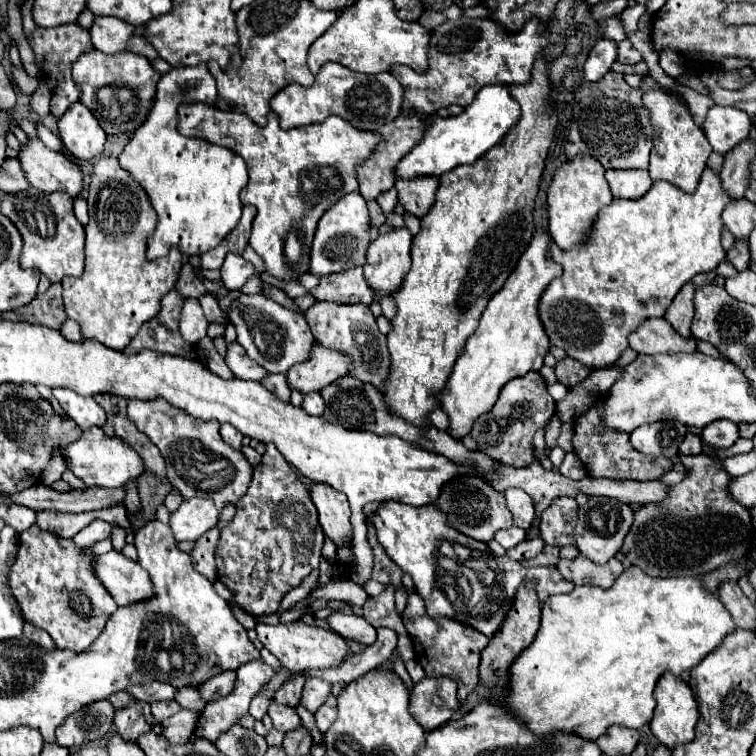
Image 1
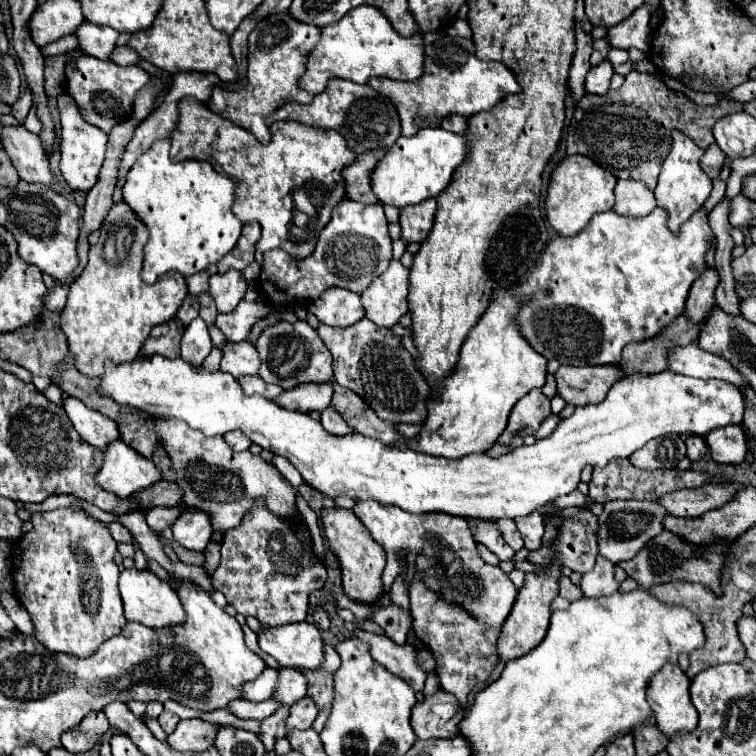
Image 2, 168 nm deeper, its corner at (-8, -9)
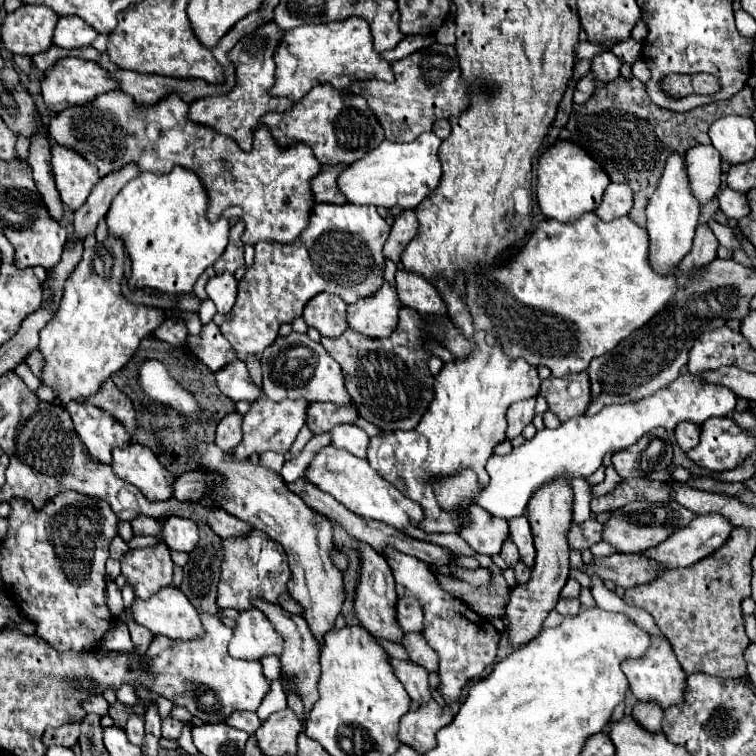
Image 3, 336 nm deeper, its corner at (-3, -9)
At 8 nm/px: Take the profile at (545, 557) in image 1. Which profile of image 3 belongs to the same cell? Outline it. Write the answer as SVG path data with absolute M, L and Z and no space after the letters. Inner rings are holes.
M558 599L556 611L560 615L576 615L580 611L580 599Z

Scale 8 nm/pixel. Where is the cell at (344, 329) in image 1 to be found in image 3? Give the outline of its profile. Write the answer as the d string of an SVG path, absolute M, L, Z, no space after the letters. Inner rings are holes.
M402 307L400 311L400 321L398 327L392 331L390 337L386 339L366 339L366 335L358 335L358 331L344 331L340 337L330 339L330 337L322 337L322 345L324 349L340 363L342 373L344 373L344 383L346 383L346 391L352 397L360 417L364 417L366 421L374 423L376 427L380 427L382 431L396 431L396 429L414 429L416 423L422 419L422 415L426 413L430 401L432 401L432 383L434 377L426 367L426 359L432 355L430 351L426 351L422 347L422 339L430 339L424 331L422 325L418 325L418 311L410 309L410 307Z

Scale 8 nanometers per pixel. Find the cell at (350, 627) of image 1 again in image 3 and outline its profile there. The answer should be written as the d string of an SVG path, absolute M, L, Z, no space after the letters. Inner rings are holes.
M390 657L390 665L394 669L394 675L400 679L404 689L408 691L410 699L418 701L420 705L426 703L432 695L428 691L428 671L412 661L400 661Z

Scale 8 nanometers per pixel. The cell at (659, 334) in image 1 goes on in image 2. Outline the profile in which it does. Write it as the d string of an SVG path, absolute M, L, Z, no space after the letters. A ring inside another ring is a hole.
M697 343L687 347L677 347L669 355L669 369L697 379L721 379L735 387L747 385L747 379L739 375L739 371L735 371L731 363L727 363L723 357L715 357L711 353L701 351Z

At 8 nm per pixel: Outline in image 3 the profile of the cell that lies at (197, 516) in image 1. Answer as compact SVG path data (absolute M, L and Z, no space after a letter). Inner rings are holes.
M170 517L164 521L162 539L170 549L190 553L198 545L198 525L190 519Z

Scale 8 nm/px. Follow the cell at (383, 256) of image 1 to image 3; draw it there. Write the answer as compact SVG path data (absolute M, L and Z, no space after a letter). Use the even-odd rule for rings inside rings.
M384 281L380 291L348 305L348 325L368 337L388 337L398 323L400 309L396 285Z

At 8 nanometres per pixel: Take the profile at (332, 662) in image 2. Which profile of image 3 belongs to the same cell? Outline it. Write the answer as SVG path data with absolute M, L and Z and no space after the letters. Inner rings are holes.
M254 599L254 607L258 607L276 627L278 633L282 633L282 637L286 639L286 649L280 657L282 663L282 673L286 673L290 677L290 681L294 683L296 691L300 693L300 699L304 703L304 721L310 717L310 711L314 707L314 701L318 701L318 679L320 679L320 641L312 635L306 619L302 615L294 615L284 611L278 605L266 603L262 599Z

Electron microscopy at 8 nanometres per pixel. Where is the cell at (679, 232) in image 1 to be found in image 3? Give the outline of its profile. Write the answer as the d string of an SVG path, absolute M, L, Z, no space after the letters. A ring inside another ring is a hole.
M586 213L572 223L558 223L554 219L542 221L524 249L504 269L488 273L472 271L466 275L466 303L474 315L474 327L484 329L488 333L488 343L498 341L512 359L522 357L534 367L546 365L554 377L584 371L594 357L612 351L638 327L646 325L662 311L668 299L676 295L678 277L674 273L654 273L648 259L648 247L648 231L628 215L608 223L594 213Z

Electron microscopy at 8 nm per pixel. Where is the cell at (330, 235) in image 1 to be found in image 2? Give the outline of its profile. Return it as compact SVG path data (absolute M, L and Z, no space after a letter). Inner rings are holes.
M341 201L331 221L323 227L315 251L305 259L295 259L287 251L273 249L263 253L261 275L257 289L273 305L285 305L293 299L317 299L329 287L343 287L353 293L363 293L373 279L377 279L391 261L391 237L381 203L363 205L355 201Z

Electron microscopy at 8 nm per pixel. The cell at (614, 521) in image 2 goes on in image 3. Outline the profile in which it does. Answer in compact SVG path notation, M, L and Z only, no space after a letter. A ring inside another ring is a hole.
M634 501L634 503L628 503L626 507L610 511L610 519L604 523L602 539L614 545L618 553L644 553L646 549L662 543L674 529L688 525L692 519L694 519L694 513L676 501L668 501L668 503Z

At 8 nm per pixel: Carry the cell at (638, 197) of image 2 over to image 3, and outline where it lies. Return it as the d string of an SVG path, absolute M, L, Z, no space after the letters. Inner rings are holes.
M610 183L600 207L594 211L602 221L612 221L628 215L634 205L634 193L626 183Z

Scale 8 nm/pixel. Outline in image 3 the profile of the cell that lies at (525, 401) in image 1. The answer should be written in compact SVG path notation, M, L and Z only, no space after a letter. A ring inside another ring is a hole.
M524 399L518 403L512 403L508 409L508 429L506 439L514 439L522 433L522 429L532 423L534 419L534 399Z

